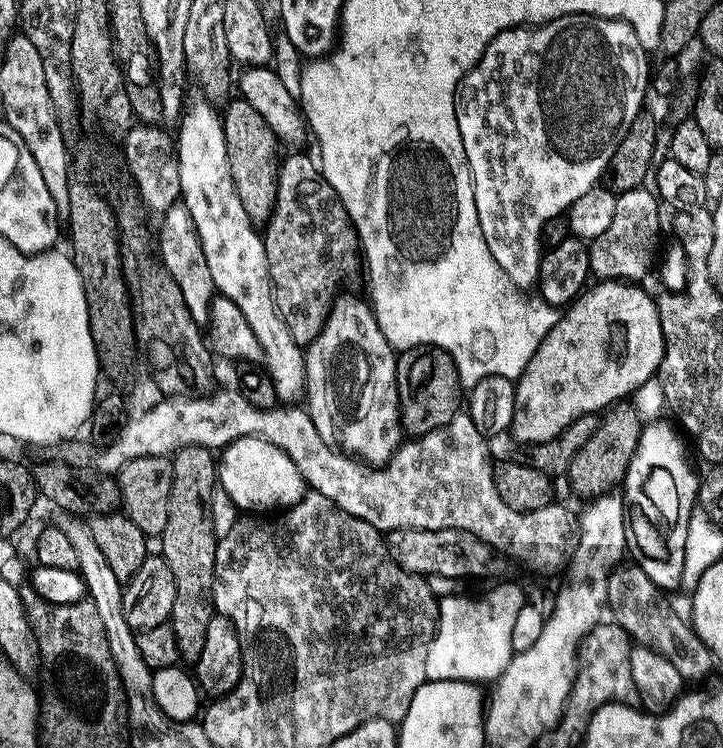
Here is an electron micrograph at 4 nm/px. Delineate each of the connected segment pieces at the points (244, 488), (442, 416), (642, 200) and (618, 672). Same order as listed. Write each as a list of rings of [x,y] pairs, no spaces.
[[[247,436],[236,440],[223,449],[218,456],[218,484],[224,492],[240,507],[245,513],[271,513],[271,508],[287,510],[293,508],[298,501],[306,495],[306,485],[300,476],[300,471],[294,466],[292,459],[278,446],[274,446],[265,440],[259,440],[253,436]]]
[[[428,346],[419,348],[403,349],[396,357],[396,399],[399,409],[399,424],[401,429],[409,437],[419,438],[430,434],[434,430],[438,430],[442,426],[446,426],[457,415],[459,406],[462,404],[462,396],[460,400],[460,391],[462,385],[451,360],[439,351],[433,350]]]
[[[641,186],[629,192],[619,193],[616,200],[614,219],[610,222],[610,227],[608,227],[603,234],[598,234],[598,238],[594,238],[590,241],[588,253],[590,254],[590,266],[592,267],[591,275],[595,277],[597,281],[622,280],[625,282],[640,282],[640,279],[642,279],[651,268],[653,271],[654,261],[658,256],[656,243],[660,240],[660,208],[662,209],[662,204],[655,191],[648,189],[647,192],[646,189],[647,187]]]
[[[615,622],[597,623],[585,634],[578,645],[578,659],[572,678],[572,689],[564,704],[564,710],[570,710],[568,724],[580,726],[583,732],[587,732],[592,715],[602,705],[622,702],[622,686],[634,686],[634,684],[624,684],[626,678],[632,677],[629,664],[631,649],[629,634]]]

